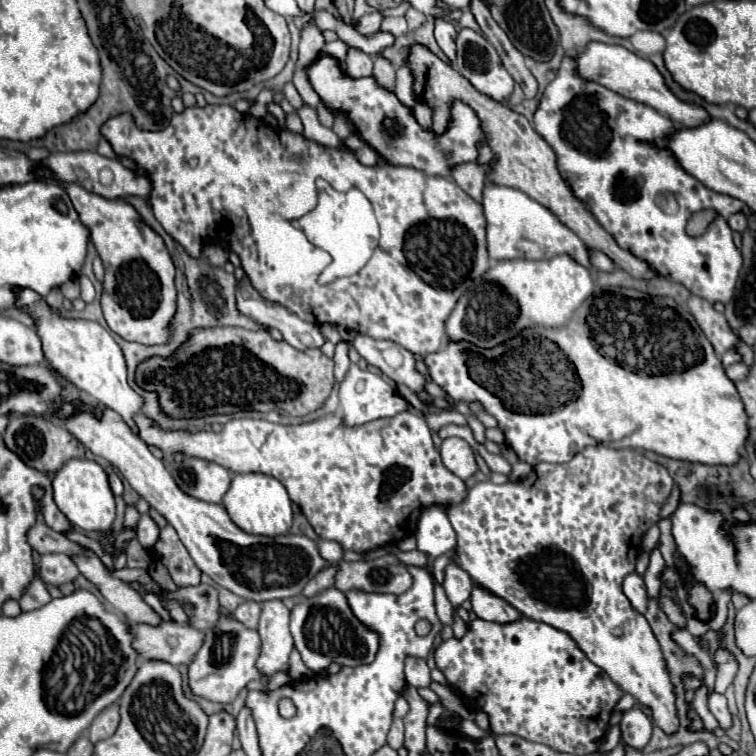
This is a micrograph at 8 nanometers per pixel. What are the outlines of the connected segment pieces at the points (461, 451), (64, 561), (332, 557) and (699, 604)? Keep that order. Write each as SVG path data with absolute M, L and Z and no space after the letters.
M449 437L441 445L441 459L443 465L455 473L459 479L469 479L477 471L477 463L473 457L471 447L459 439L459 437Z
M51 553L51 555L41 555L39 559L39 577L43 579L45 585L59 587L63 583L75 581L77 575L79 571L69 555Z
M319 541L319 551L321 551L323 559L327 559L329 563L339 563L345 553L337 541Z
M693 585L689 591L689 603L697 609L697 617L701 621L707 621L713 613L715 607L715 599L713 595L703 587L703 585Z

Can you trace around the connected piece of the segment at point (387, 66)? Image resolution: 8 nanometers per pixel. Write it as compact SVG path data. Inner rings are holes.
M377 57L375 59L375 67L373 67L373 79L377 81L377 85L381 85L387 91L395 89L395 69L389 61Z

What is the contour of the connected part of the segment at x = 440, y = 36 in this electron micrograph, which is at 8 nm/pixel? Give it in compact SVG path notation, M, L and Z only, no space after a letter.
M437 17L435 19L435 39L437 39L437 45L441 47L441 51L447 55L449 63L455 63L457 29L445 17Z

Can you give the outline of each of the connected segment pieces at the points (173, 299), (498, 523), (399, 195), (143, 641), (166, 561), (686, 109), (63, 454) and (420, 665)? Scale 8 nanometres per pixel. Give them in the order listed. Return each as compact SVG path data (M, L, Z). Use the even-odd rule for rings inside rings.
M61 183L67 191L81 223L89 229L91 243L103 259L105 279L101 309L105 321L113 333L125 341L141 345L165 345L171 337L171 321L177 313L177 289L175 267L163 239L147 227L137 211L125 201L109 201L95 193L89 193L81 185Z
M591 445L569 463L539 463L527 479L515 483L475 483L461 503L447 509L447 517L457 533L453 563L467 571L477 587L505 599L527 619L547 623L567 633L591 663L601 667L641 705L653 709L653 721L665 733L673 733L679 725L673 685L647 619L631 607L621 591L621 583L635 571L643 535L649 525L659 521L659 509L669 497L671 487L673 479L669 471L645 455L633 449L617 451L607 445Z
M231 105L185 107L181 113L173 113L169 125L159 131L139 129L131 113L119 113L101 125L101 135L119 157L127 157L135 163L137 175L151 179L149 205L155 219L173 241L193 259L199 259L209 239L219 233L221 237L227 235L227 245L231 245L229 251L239 255L241 267L259 295L287 307L309 323L345 325L361 335L387 339L411 353L427 355L437 351L445 341L445 321L457 299L475 277L489 269L483 207L449 177L431 177L419 169L391 163L367 167L349 151L319 145L287 129L279 129L277 133L277 129L269 127L265 121L241 115ZM319 177L329 181L337 191L347 191L349 187L361 189L371 201L381 227L379 249L367 267L331 285L317 283L317 275L327 267L327 251L315 247L301 229L289 223L315 207L315 179Z
M161 621L157 625L129 625L133 635L131 647L143 659L165 661L171 665L189 663L203 643L203 633L189 625L179 625L175 621Z
M171 525L161 529L153 553L157 553L157 559L167 567L177 587L195 587L201 583L199 567L193 563L185 545L179 541Z
M589 43L585 45L585 49L577 51L573 55L575 63L577 63L577 73L581 79L585 81L595 81L615 93L619 93L621 97L627 97L627 99L633 99L637 103L643 103L643 105L649 105L661 113L669 113L671 119L677 123L677 125L683 125L683 127L697 127L705 121L709 121L709 115L705 113L705 109L697 107L697 105L691 105L691 103L683 103L679 101L663 83L663 77L661 73L657 71L657 67L627 51L625 47L621 45L607 45L607 43Z
M37 415L13 417L3 433L3 441L5 441L5 447L13 451L27 467L49 473L49 475L53 475L65 461L85 455L85 447L77 441L75 435L67 431L67 427L61 421L39 419Z
M407 657L405 677L407 677L407 683L413 685L413 687L417 687L417 689L431 685L429 667L427 667L427 663L423 659L417 659L417 657Z

